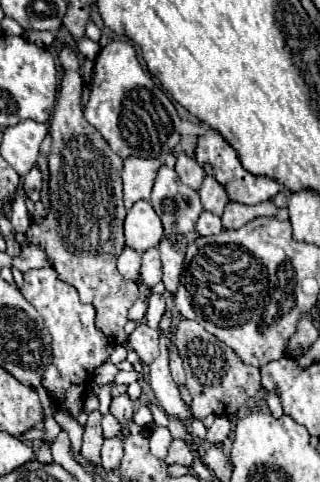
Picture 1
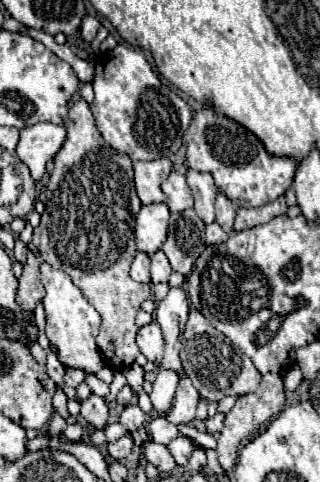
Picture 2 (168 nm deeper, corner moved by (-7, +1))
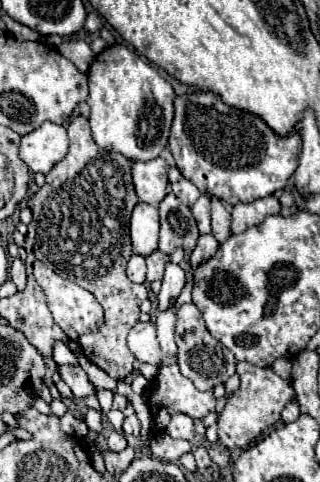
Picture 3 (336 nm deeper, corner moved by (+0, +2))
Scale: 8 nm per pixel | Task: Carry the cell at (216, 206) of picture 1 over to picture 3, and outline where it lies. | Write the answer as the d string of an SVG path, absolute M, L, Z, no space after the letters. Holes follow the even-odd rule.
M211 200L211 226L213 238L223 244L231 236L231 210L221 200Z

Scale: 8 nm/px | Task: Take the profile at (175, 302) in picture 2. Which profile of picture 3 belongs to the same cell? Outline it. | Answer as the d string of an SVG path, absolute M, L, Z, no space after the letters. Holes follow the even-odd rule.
M167 262L163 286L161 286L161 292L159 292L159 310L169 308L169 304L173 304L173 300L177 300L185 282L187 282L187 276L185 276L183 268L173 264L173 262Z

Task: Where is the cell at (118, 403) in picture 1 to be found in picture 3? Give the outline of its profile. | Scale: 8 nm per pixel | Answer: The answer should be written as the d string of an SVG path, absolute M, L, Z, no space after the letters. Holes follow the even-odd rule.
M131 414L131 416L127 416L127 418L125 418L125 424L123 424L123 432L125 432L127 436L135 436L135 438L139 438L139 432L141 432L141 424L139 424L139 420L137 420L137 416L135 416L135 414Z

